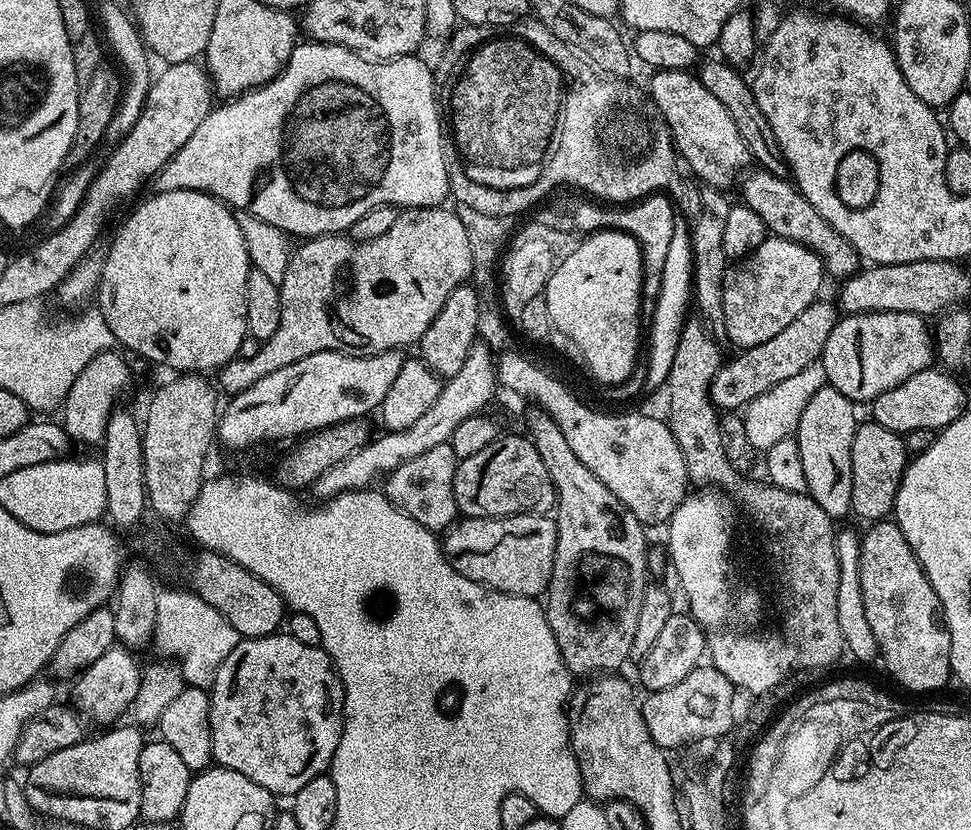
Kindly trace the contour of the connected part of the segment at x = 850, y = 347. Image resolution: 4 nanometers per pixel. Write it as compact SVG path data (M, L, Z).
M854 312L839 317L830 330L830 338L826 338L824 353L818 361L824 368L825 381L837 388L847 400L871 402L878 394L886 394L886 390L894 390L894 386L902 386L910 374L918 374L934 364L934 332L929 321L918 314L905 312Z

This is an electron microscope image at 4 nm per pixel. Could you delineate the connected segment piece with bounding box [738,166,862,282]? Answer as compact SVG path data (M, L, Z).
M756 166L739 177L739 188L739 199L747 208L754 210L758 218L762 218L771 235L798 242L803 248L820 256L824 271L829 277L837 276L837 281L843 282L861 271L862 258L856 253L854 246L850 246L850 242L846 242L846 238L842 238L842 234L838 234L838 230L834 230L834 226L830 226L830 222L826 222L822 214L814 210L814 206L810 206L808 199L791 179L775 176Z

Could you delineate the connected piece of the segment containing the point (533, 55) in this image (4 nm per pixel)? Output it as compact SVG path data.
M510 36L510 38L495 37L487 43L480 45L475 52L465 61L462 71L459 73L452 92L452 130L454 132L454 140L457 148L462 152L463 156L468 159L464 165L464 171L471 181L477 182L479 185L490 186L492 189L512 189L521 188L524 185L530 185L537 180L537 176L541 172L543 165L541 162L545 159L549 148L551 147L560 113L560 105L563 104L563 76L560 71L549 59L545 58L539 51L532 48L523 40Z

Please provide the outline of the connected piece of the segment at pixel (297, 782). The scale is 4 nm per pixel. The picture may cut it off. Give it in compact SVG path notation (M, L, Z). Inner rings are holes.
M277 630L270 636L254 636L241 639L239 644L230 650L230 658L222 662L222 666L216 675L216 681L210 689L212 705L210 706L210 730L212 731L212 758L219 767L238 770L238 774L246 774L250 782L258 782L266 791L271 792L277 798L291 798L296 795L310 778L318 778L325 775L332 767L334 750L338 746L338 738L344 729L344 687L340 681L340 675L332 665L323 648L306 646L306 642L298 642L298 638L289 636L287 631Z

